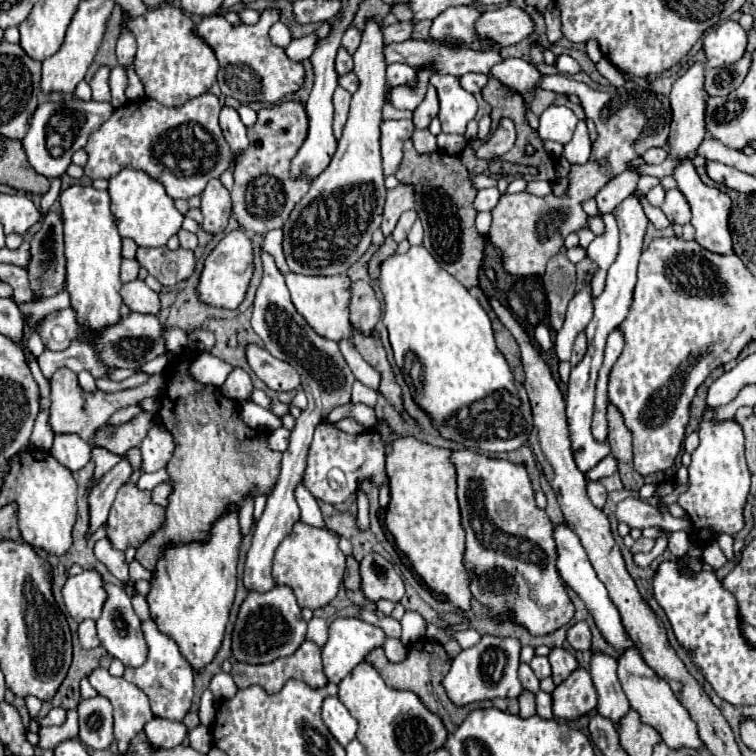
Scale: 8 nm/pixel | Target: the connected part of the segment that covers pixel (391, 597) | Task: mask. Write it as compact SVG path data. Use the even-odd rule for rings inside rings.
M366 555L360 561L360 577L362 577L362 593L372 603L380 599L398 603L404 595L404 583L400 575L380 555Z

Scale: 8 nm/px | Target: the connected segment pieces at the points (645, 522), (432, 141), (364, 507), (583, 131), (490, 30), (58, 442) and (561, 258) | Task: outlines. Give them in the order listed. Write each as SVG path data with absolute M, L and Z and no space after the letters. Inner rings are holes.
M624 499L616 507L618 521L624 521L628 527L664 527L668 531L680 531L684 529L688 533L688 519L674 519L672 515L664 515L658 511L658 507L642 501L642 499Z
M420 129L420 131L414 131L412 135L412 141L414 141L414 147L418 153L428 153L428 151L436 151L436 137L428 131L428 129Z
M358 493L358 527L360 529L370 527L370 521L368 521L368 497L364 493Z
M579 121L574 132L572 141L564 147L564 157L572 163L585 164L591 154L591 141L587 125L584 121Z
M504 7L504 9L494 9L494 11L484 11L478 21L474 23L476 35L478 39L489 39L496 45L495 48L508 47L508 45L516 45L522 39L526 39L532 31L534 31L534 23L530 19L530 15L524 9L518 7Z
M64 435L64 437L54 437L50 455L68 471L74 473L74 471L80 471L90 461L90 451L92 447L80 437Z
M560 251L548 261L542 281L544 281L546 299L548 299L550 325L554 331L558 331L560 325L564 323L566 307L576 293L576 269L574 269L574 263L568 261L564 251Z

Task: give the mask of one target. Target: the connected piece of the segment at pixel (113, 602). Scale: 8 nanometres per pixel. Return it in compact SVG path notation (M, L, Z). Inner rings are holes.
M104 583L104 589L106 589L106 595L108 595L108 597L106 597L106 603L104 603L104 607L102 607L100 619L96 621L100 643L102 643L102 647L104 647L112 657L120 659L126 667L142 665L142 663L144 663L146 645L144 645L142 629L140 629L142 623L140 623L138 615L136 615L134 609L132 609L130 597L124 593L122 587L112 585L112 583Z

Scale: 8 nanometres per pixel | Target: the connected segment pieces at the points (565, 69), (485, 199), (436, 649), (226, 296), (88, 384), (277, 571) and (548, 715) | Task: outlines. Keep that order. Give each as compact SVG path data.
M558 55L558 59L556 59L556 67L558 67L558 71L562 71L562 73L568 73L568 75L574 75L574 73L578 73L578 71L582 71L580 69L580 65L578 65L578 61L574 61L570 55Z
M492 187L492 189L482 189L482 191L476 195L474 207L476 207L478 211L492 211L498 201L500 201L500 191L498 191L496 187Z
M422 639L422 641L414 643L414 645L410 647L410 651L408 651L406 661L402 661L402 663L390 663L390 661L384 657L384 649L382 649L382 647L380 647L380 649L374 649L374 651L366 657L366 663L370 663L370 665L382 675L382 679L386 681L388 687L392 687L392 689L406 689L406 691L416 693L416 695L420 697L420 701L422 701L434 715L438 715L438 717L442 719L442 723L446 725L448 733L454 733L454 731L462 725L462 721L468 717L468 713L472 713L472 711L476 709L495 707L502 711L512 713L512 715L518 713L518 701L508 698L475 702L466 705L466 707L456 707L456 705L452 705L452 701L446 697L444 687L442 687L442 679L444 679L444 675L448 673L452 659L450 659L450 655L444 651L444 647L442 647L440 643L434 643L434 641L428 641L428 639Z
M234 229L218 243L218 247L208 255L208 259L204 263L204 271L202 271L202 277L198 283L200 299L214 307L236 309L244 301L252 273L254 273L252 241L242 229Z
M88 371L78 373L78 385L80 385L82 391L86 391L86 393L94 393L94 391L96 391L96 381L94 381L94 377L92 377Z
M296 523L292 535L288 535L282 541L282 547L276 549L274 571L272 571L274 581L276 585L286 585L294 589L294 595L300 607L308 607L314 611L336 597L338 587L342 585L344 569L346 569L346 557L340 551L338 541L340 537L330 529Z
M536 693L536 715L542 719L552 719L552 697L550 693Z

